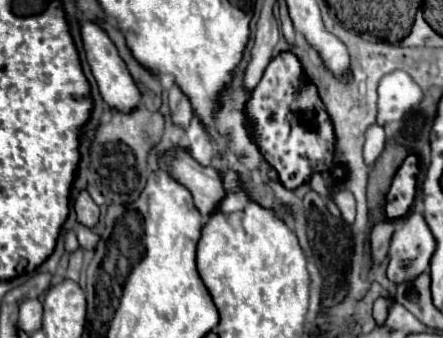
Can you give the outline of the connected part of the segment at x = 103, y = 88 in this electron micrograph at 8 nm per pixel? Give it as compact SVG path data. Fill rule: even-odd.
M81 22L81 36L83 36L83 46L85 46L85 54L87 54L87 62L91 66L91 72L97 80L99 92L103 96L103 100L115 108L117 112L133 112L135 108L141 106L141 92L135 86L125 62L121 60L121 56L117 54L115 44L109 40L109 36L105 34L103 28L99 28L93 22Z

